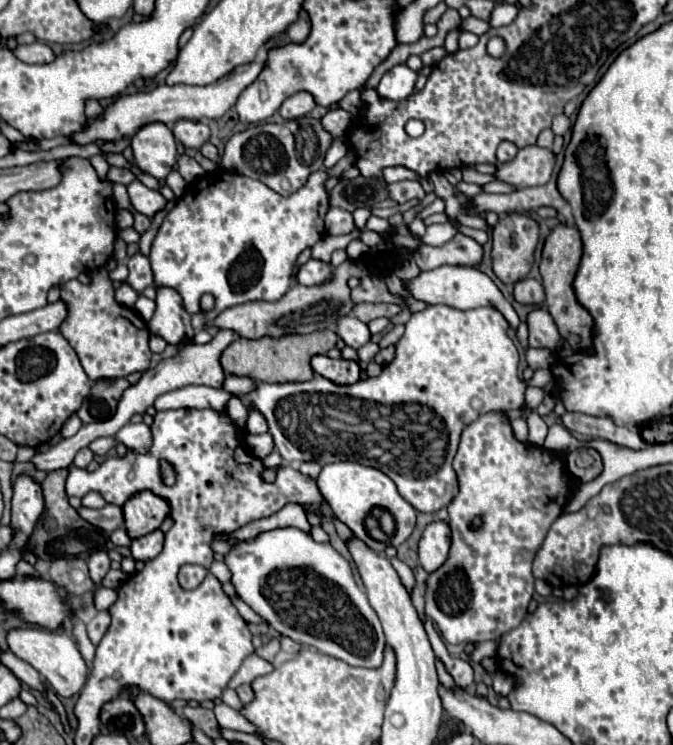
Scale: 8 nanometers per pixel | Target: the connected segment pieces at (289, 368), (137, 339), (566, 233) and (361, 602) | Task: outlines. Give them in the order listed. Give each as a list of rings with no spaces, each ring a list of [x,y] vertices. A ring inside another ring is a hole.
[[[315,331],[309,335],[285,335],[279,339],[263,337],[259,341],[249,339],[235,339],[223,353],[221,353],[221,367],[229,375],[249,377],[253,381],[265,383],[291,383],[291,381],[309,381],[313,379],[313,369],[309,365],[313,355],[327,353],[337,343],[337,335],[333,331]]]
[[[97,269],[91,275],[89,285],[79,283],[77,279],[71,279],[69,283],[61,285],[61,299],[67,303],[69,315],[61,323],[59,331],[77,351],[89,379],[115,381],[135,371],[149,369],[151,363],[149,327],[133,309],[119,305],[115,301],[115,289],[105,269]]]
[[[559,223],[557,227],[553,227],[553,231],[547,235],[545,245],[543,245],[543,257],[539,263],[539,271],[543,277],[543,287],[545,287],[545,301],[547,301],[547,309],[551,313],[551,317],[555,319],[555,325],[559,327],[561,337],[575,349],[575,351],[583,351],[591,347],[591,327],[593,327],[593,319],[591,315],[577,303],[575,293],[573,293],[573,279],[581,261],[581,253],[583,253],[583,245],[581,245],[581,237],[579,231],[575,227],[567,227],[563,223]]]
[[[279,527],[263,531],[251,541],[239,541],[233,545],[233,549],[225,555],[225,565],[231,571],[231,583],[237,595],[279,635],[311,645],[355,667],[373,669],[381,665],[385,637],[377,613],[369,605],[365,591],[357,587],[349,561],[343,559],[331,543],[317,543],[311,533],[297,527]]]

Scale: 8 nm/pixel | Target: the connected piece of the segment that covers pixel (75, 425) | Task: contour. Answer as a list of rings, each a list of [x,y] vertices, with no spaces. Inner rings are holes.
[[[71,415],[71,417],[65,421],[65,425],[61,427],[61,437],[65,437],[65,439],[67,439],[67,437],[73,437],[73,435],[81,429],[81,425],[83,425],[81,419],[79,419],[77,415]]]

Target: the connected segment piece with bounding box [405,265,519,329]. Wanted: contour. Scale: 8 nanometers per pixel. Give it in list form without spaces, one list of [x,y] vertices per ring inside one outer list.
[[[441,265],[441,267],[433,269],[433,271],[419,273],[415,279],[405,281],[405,285],[407,285],[407,289],[411,291],[411,295],[415,299],[425,301],[429,305],[443,303],[443,305],[449,305],[449,307],[455,307],[455,309],[475,309],[475,307],[493,305],[493,307],[497,307],[505,315],[505,319],[509,321],[511,329],[517,329],[517,325],[519,325],[519,317],[517,317],[515,309],[511,307],[511,303],[503,297],[503,293],[497,289],[497,285],[485,273],[481,273],[475,267]]]

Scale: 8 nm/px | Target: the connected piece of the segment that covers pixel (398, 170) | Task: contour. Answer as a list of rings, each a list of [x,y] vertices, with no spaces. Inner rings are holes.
[[[387,167],[385,169],[385,181],[387,183],[395,183],[395,181],[401,181],[401,179],[415,179],[417,175],[405,167]]]

